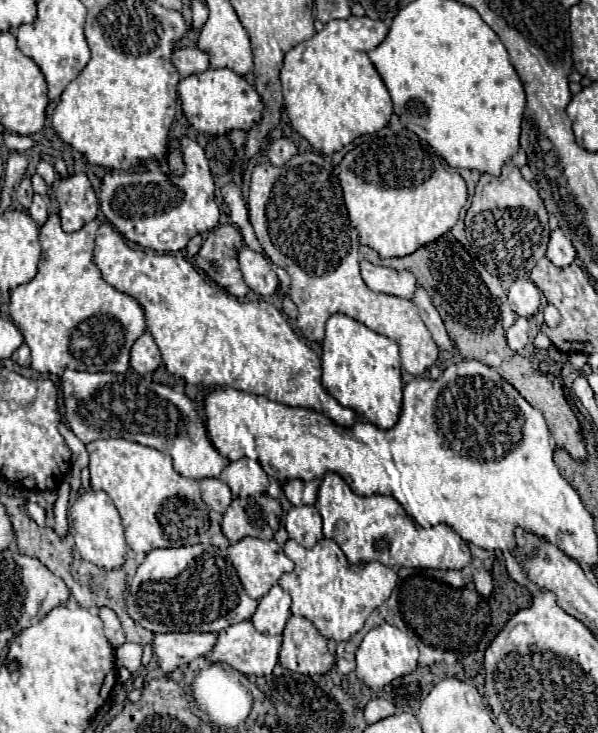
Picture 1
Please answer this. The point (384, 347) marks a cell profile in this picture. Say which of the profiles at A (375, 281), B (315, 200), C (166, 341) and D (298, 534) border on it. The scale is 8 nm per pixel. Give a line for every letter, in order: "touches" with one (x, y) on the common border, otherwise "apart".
A: apart
B: touches (367, 328)
C: touches (325, 387)
D: apart

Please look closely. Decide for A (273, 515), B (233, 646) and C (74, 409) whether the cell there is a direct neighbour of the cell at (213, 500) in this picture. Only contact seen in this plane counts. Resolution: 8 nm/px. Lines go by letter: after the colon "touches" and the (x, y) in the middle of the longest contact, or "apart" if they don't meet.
A: touches (228, 504)
B: apart
C: touches (209, 477)

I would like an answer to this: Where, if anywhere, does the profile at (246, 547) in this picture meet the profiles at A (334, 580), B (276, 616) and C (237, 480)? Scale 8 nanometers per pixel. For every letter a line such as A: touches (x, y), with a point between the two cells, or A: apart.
A: touches (287, 558)
B: touches (267, 591)
C: apart

